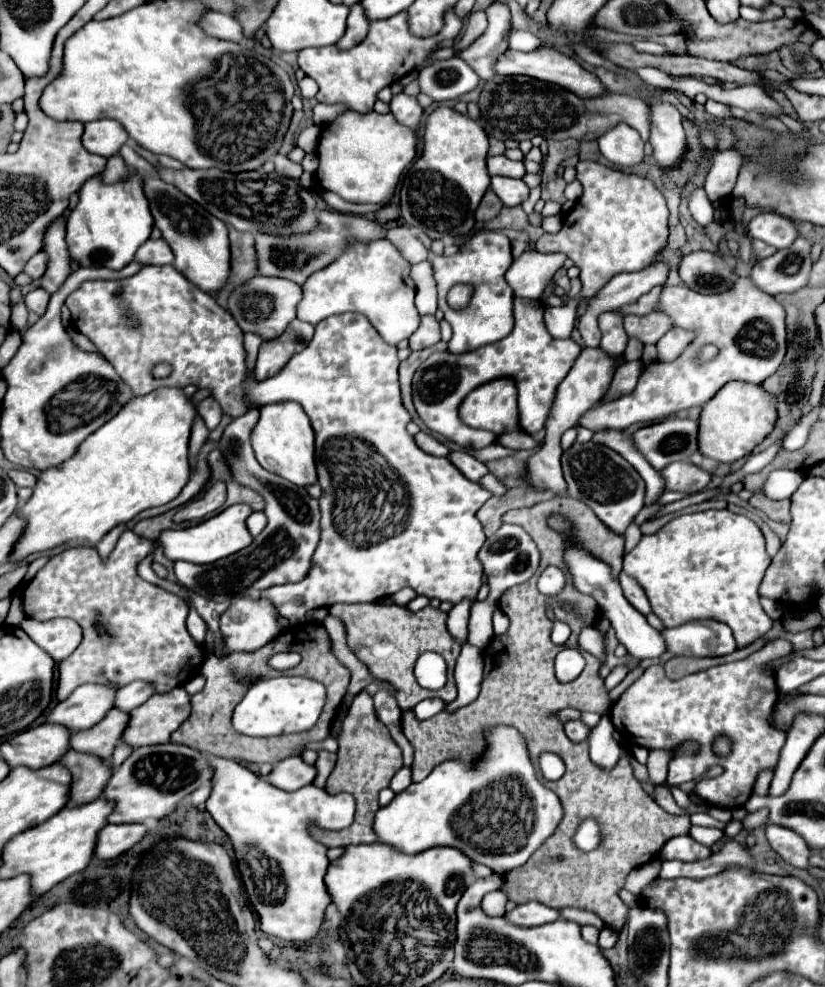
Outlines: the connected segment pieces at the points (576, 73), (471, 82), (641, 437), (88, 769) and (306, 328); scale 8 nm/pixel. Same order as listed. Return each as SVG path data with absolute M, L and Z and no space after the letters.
M542 45L540 49L536 51L530 51L530 53L522 53L522 51L504 51L496 63L494 63L494 71L498 75L530 75L530 77L536 77L536 79L542 79L546 83L556 83L560 87L566 87L568 91L574 91L576 95L582 95L584 99L586 97L594 97L594 95L604 95L606 93L606 87L600 83L600 79L586 71L584 67L578 65L578 61L574 61L572 57L556 51L554 47L548 47L548 45Z
M459 57L448 61L436 61L418 73L420 93L428 95L432 101L456 99L466 91L472 91L479 83L479 76Z
M668 417L666 421L648 425L638 429L632 435L636 447L646 455L650 465L654 469L664 469L668 463L674 461L688 461L696 451L698 451L698 421L694 419L678 419L678 417Z
M70 749L60 763L64 763L70 773L72 773L72 791L70 791L70 803L80 805L80 803L90 803L98 799L106 785L108 779L112 777L112 767L108 761L104 761L98 755L90 753L80 753Z
M294 319L292 325L284 331L284 335L280 335L274 341L264 341L260 345L260 353L254 369L256 381L264 381L276 375L294 353L302 351L310 343L312 335L314 335L314 325Z

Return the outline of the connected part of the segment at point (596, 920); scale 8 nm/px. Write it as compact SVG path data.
M566 907L566 909L560 911L560 915L564 919L568 919L568 921L578 923L578 925L594 925L596 929L604 927L602 919L596 913L592 913L592 911L584 911L584 909L576 909L576 907Z

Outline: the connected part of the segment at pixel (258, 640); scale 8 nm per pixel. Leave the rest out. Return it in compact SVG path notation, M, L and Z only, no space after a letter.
M236 599L228 611L222 615L222 635L226 635L226 647L230 651L256 651L276 639L282 633L282 625L278 623L278 611L268 599Z

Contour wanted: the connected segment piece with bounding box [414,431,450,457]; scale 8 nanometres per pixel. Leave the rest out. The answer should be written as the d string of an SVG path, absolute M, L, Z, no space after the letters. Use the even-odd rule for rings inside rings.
M420 431L414 439L416 439L418 447L424 449L424 451L428 451L430 455L442 455L442 457L446 457L446 455L450 453L450 449L448 449L444 443L440 443L436 437L432 437L432 435L428 435L428 433L422 433L422 431Z

